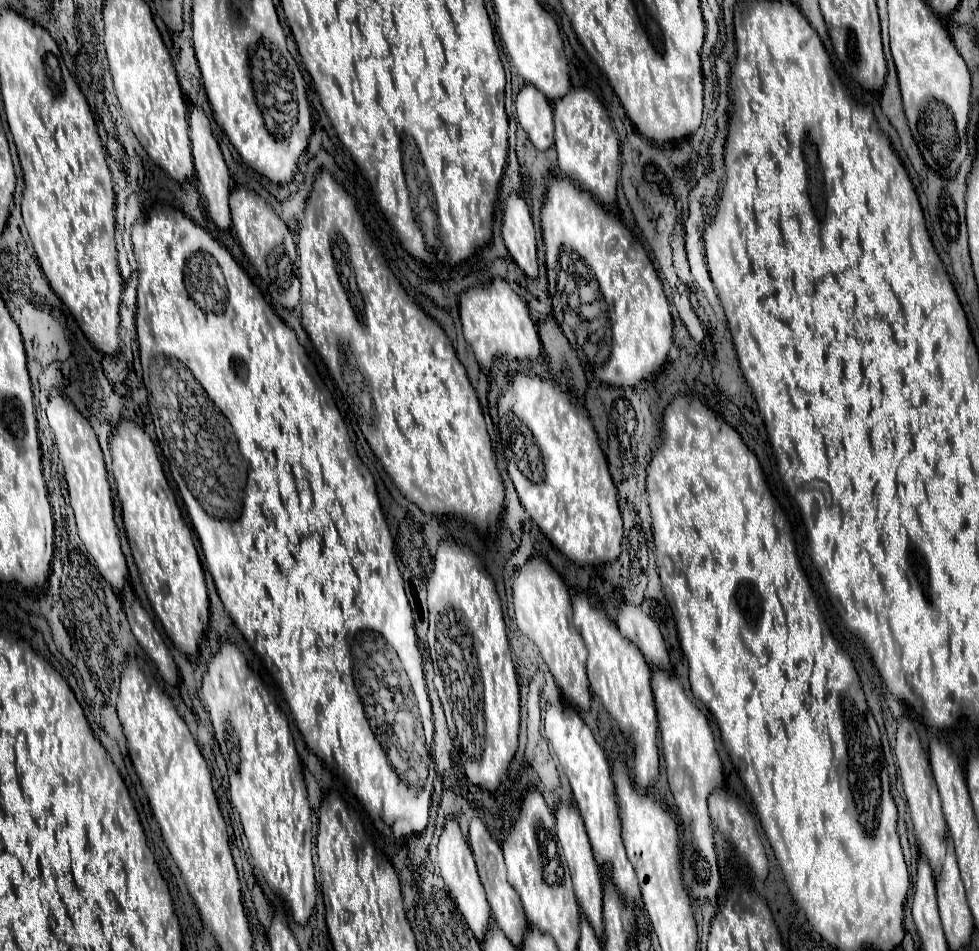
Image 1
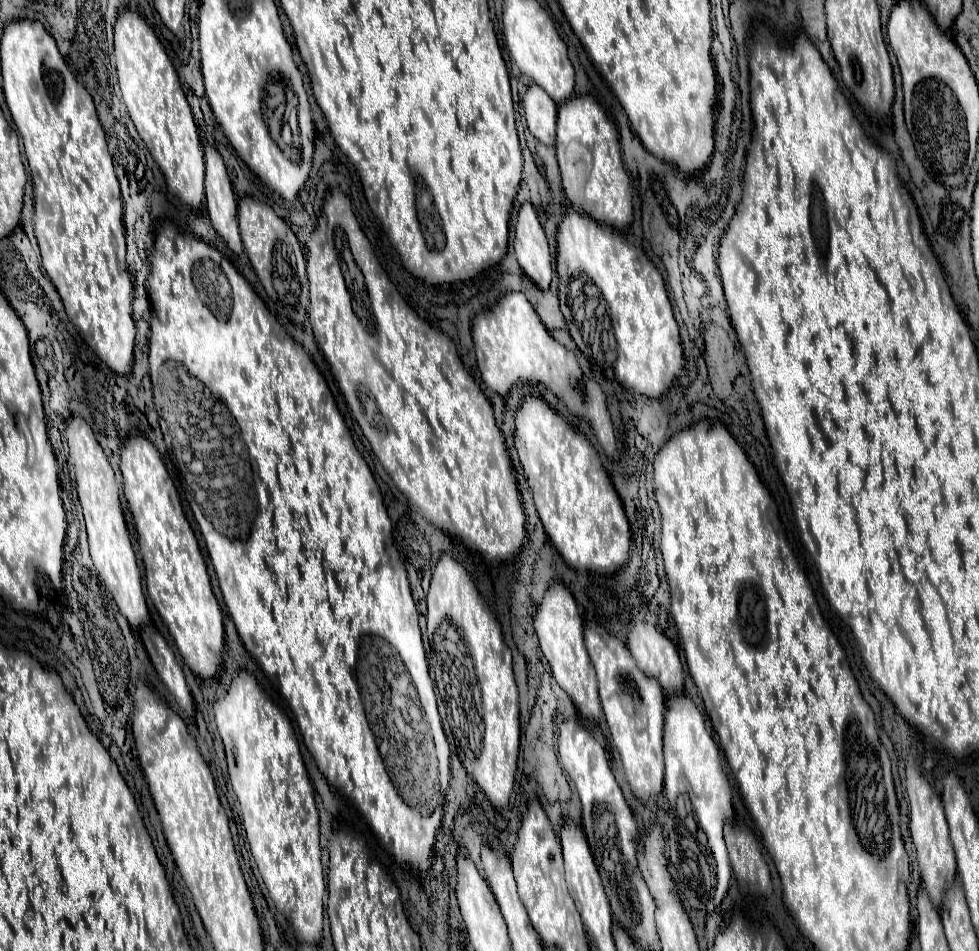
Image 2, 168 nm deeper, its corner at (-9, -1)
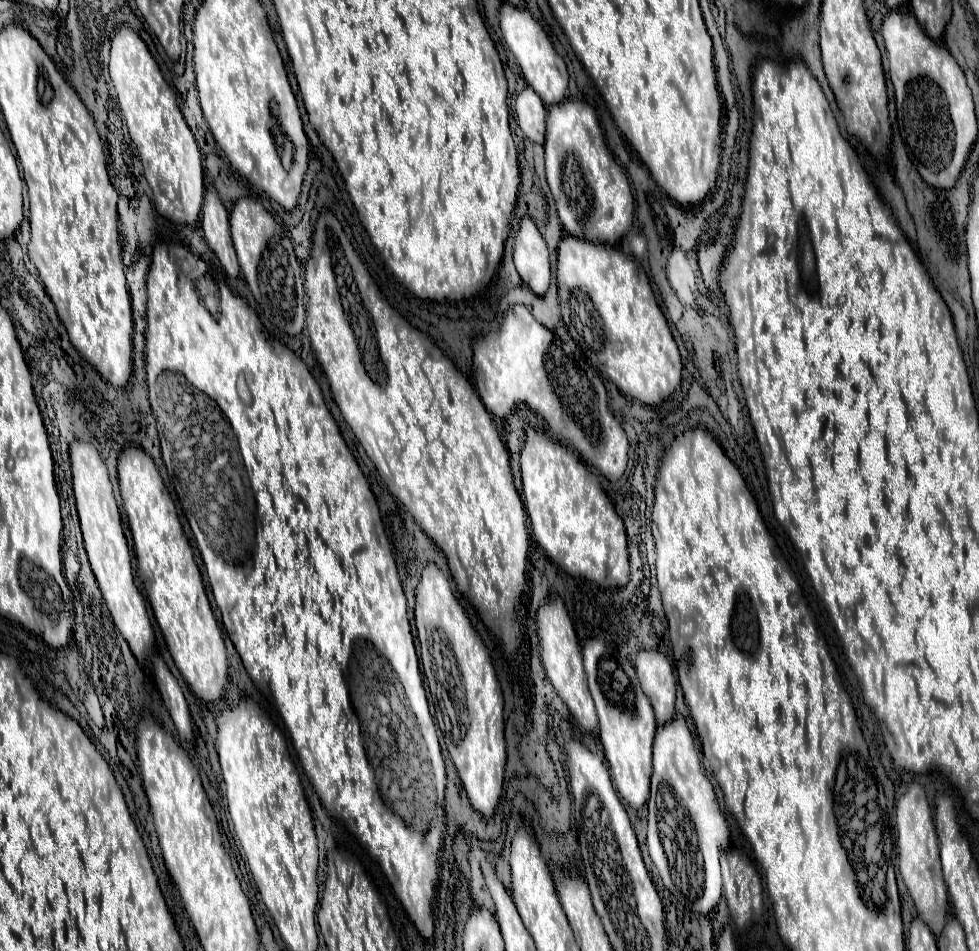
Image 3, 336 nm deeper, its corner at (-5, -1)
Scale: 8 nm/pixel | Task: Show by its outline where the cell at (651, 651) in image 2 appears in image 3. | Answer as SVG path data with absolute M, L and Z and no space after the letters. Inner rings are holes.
M639 651L635 671L643 693L649 697L657 725L665 725L675 715L675 677L669 659L657 651Z

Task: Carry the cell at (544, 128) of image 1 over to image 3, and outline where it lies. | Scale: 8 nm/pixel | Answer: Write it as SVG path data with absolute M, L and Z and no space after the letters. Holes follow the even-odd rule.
M525 87L517 99L515 99L515 113L517 113L517 125L521 131L533 141L543 143L545 141L545 119L547 109L539 95L531 91L531 87Z

